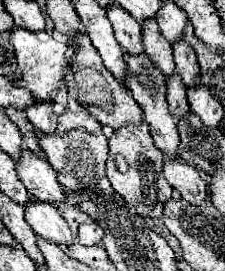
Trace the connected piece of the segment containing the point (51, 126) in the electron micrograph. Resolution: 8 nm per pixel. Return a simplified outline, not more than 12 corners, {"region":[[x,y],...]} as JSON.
{"region":[[47,100],[29,108],[27,118],[43,134],[57,132],[57,116]]}

